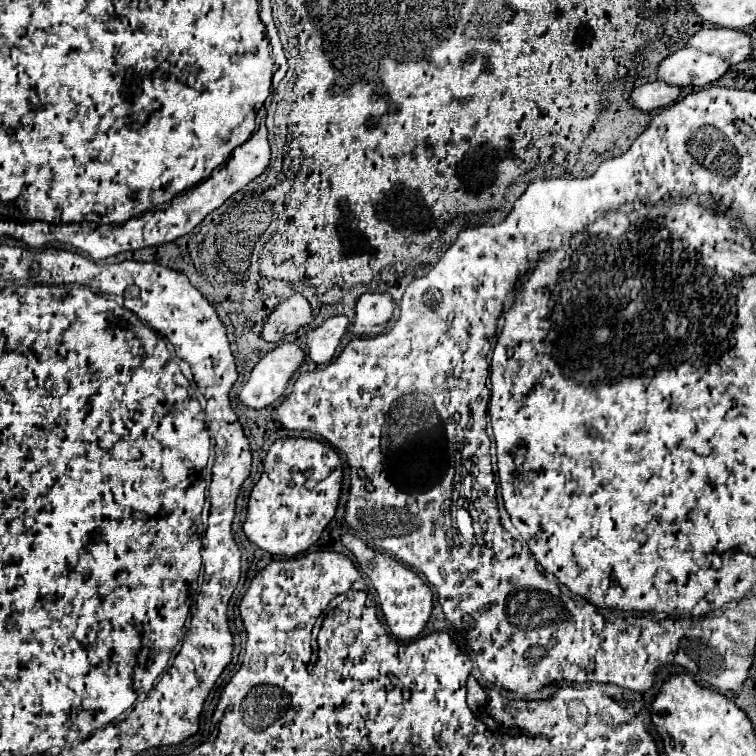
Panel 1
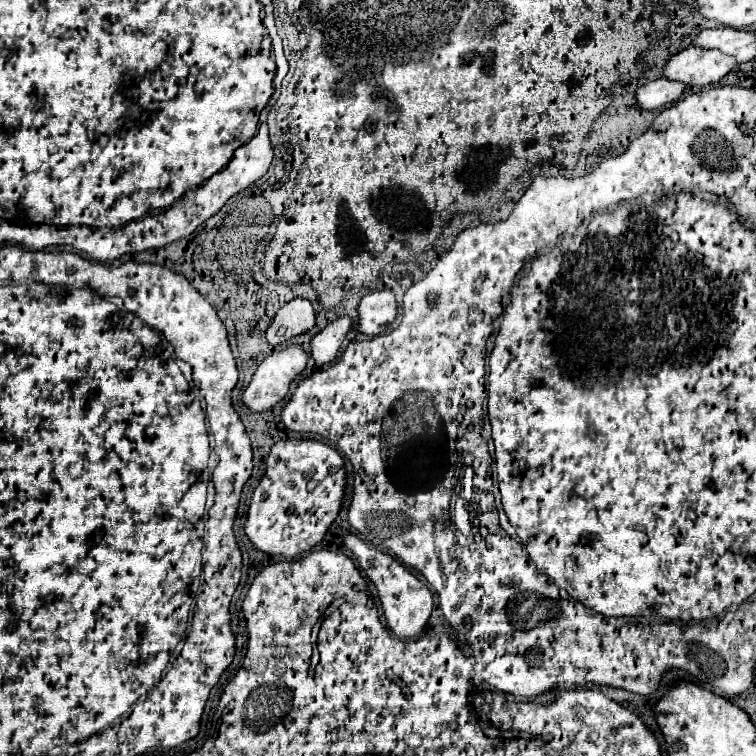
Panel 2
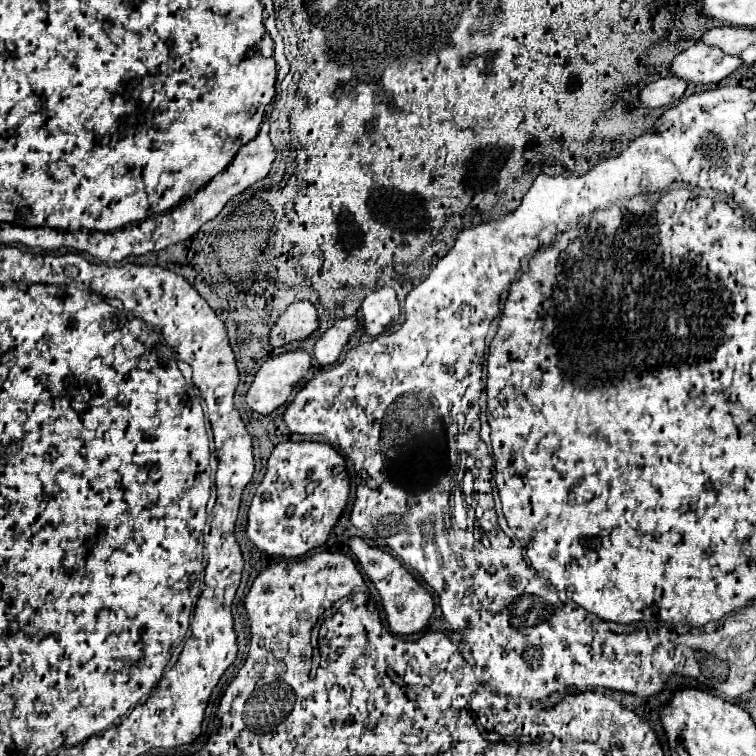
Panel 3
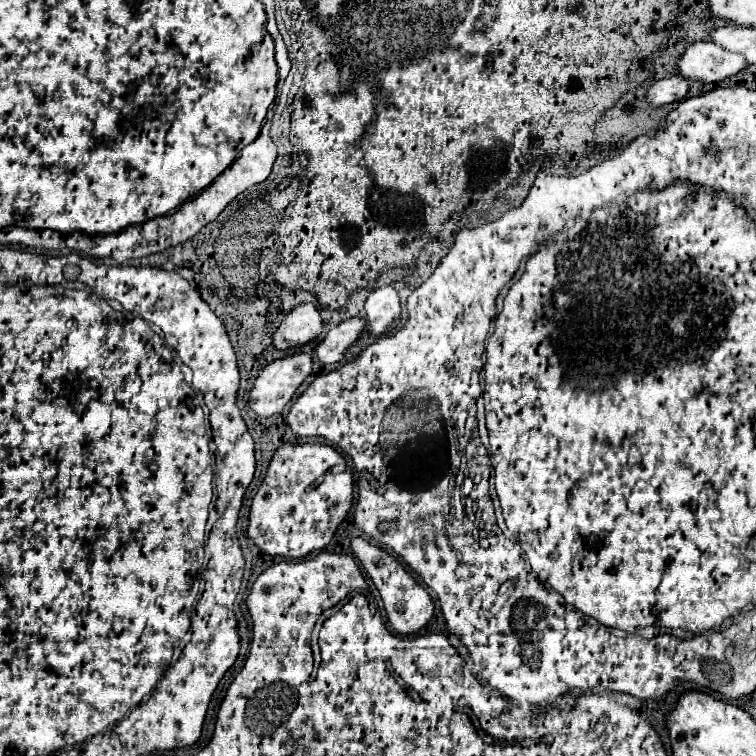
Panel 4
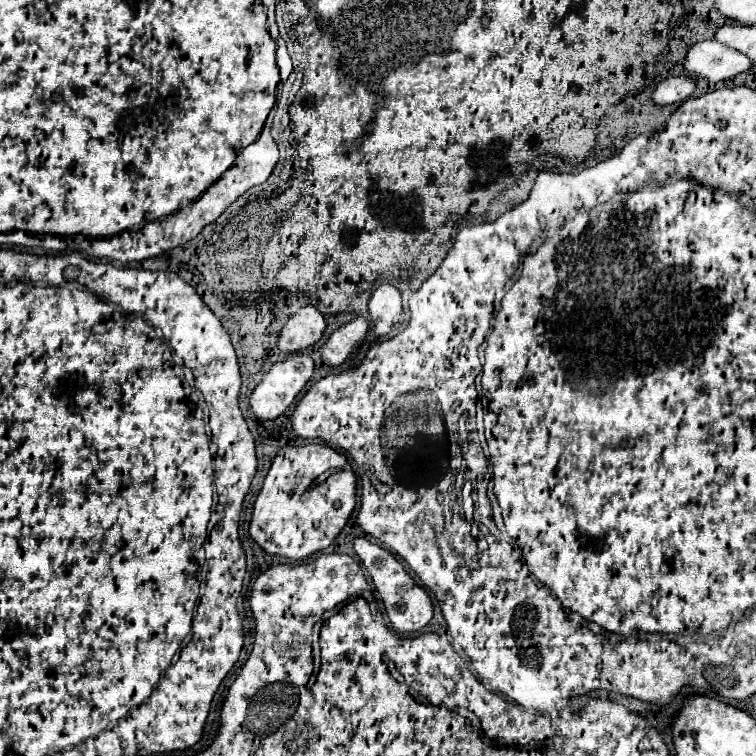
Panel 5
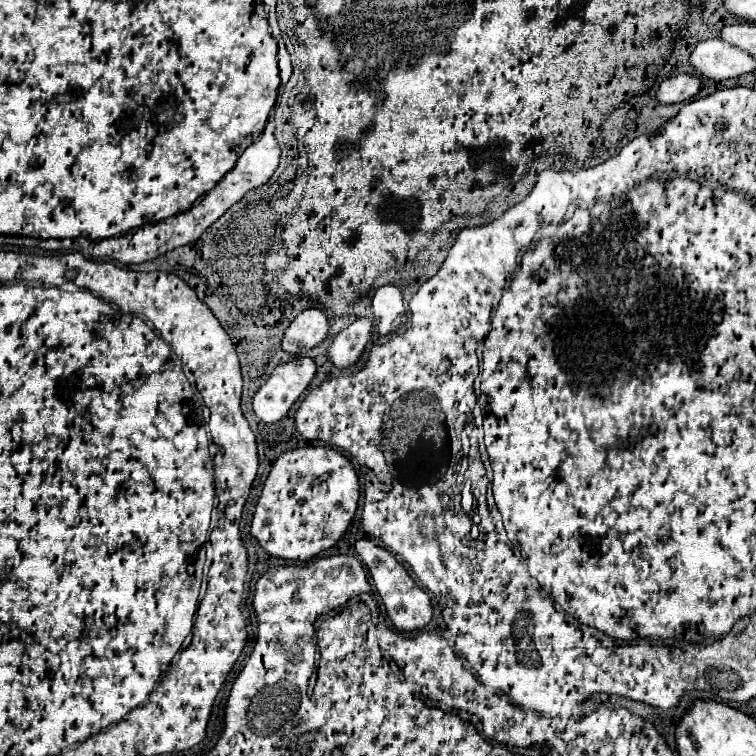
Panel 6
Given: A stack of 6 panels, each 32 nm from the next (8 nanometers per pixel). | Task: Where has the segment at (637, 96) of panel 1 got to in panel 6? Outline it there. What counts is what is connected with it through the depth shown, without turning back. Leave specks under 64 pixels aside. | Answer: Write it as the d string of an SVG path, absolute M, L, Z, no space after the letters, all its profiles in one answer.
M680 74L674 78L664 80L658 86L656 92L656 100L660 104L674 104L674 102L686 102L690 100L702 86L702 80L698 76L690 76L690 74Z

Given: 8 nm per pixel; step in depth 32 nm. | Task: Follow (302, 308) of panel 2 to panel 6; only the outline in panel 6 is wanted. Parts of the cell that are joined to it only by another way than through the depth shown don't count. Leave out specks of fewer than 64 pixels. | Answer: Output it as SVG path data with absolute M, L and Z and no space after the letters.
M306 308L288 324L282 350L288 354L306 354L328 336L328 328L328 318L318 308Z

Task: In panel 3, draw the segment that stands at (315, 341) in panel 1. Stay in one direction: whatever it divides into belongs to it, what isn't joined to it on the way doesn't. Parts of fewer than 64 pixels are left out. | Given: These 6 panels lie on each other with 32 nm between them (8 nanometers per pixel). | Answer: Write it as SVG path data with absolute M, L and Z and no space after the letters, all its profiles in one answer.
M340 318L336 320L316 342L314 342L314 360L320 366L330 366L338 360L342 348L350 340L350 336L358 328L356 318Z

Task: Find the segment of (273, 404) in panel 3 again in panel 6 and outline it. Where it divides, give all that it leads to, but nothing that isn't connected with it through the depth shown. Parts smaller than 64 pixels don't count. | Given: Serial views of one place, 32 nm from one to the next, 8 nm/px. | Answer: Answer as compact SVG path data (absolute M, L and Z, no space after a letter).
M298 356L272 370L266 382L256 390L252 408L256 416L268 424L282 420L296 398L306 390L316 374L316 364L308 356Z

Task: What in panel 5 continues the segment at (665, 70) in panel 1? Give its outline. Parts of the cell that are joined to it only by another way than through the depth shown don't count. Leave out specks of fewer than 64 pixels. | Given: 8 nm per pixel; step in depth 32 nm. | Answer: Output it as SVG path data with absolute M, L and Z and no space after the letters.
M706 40L706 42L696 42L684 62L684 76L690 76L694 80L708 80L708 82L720 82L720 80L728 80L734 78L740 72L746 72L752 66L752 62L732 50L732 48L724 48L724 44L716 42L716 40Z

